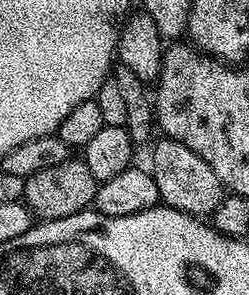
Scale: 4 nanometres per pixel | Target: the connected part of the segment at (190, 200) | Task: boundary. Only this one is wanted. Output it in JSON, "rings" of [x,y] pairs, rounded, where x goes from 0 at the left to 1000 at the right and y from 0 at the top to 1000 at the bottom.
{"rings":[[[671,468],[635,475],[606,492],[614,502],[602,580],[618,617],[635,617],[643,692],[791,739],[847,736],[851,715],[900,681],[908,661],[904,631],[876,590],[859,590],[851,566],[811,549],[811,536],[795,536],[795,522],[763,508],[763,495],[731,495],[731,481]]]}

